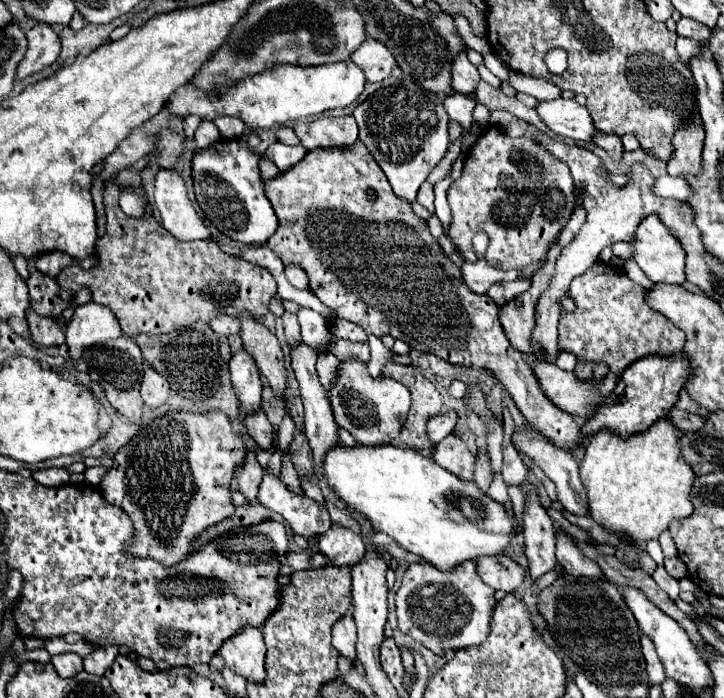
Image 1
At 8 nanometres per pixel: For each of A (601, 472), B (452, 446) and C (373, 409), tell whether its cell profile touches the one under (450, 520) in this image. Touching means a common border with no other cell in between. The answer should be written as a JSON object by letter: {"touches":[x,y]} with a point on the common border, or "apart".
{"A":"apart","B":{"touches":[447,470]},"C":{"touches":[375,444]}}

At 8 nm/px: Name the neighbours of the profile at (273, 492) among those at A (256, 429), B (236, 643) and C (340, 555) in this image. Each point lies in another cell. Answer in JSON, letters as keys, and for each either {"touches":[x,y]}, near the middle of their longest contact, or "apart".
{"A":"apart","B":"apart","C":{"touches":[325,531]}}

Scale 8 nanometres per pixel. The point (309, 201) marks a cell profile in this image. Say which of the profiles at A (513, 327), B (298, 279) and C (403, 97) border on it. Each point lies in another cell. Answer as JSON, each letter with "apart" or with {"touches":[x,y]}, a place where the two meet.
{"A":{"touches":[507,337]},"B":{"touches":[303,269]},"C":{"touches":[383,172]}}

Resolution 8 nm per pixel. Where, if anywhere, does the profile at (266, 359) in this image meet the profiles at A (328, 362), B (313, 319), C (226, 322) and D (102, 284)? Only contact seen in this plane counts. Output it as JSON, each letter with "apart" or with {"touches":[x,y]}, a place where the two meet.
{"A":"apart","B":"apart","C":{"touches":[238,324]},"D":{"touches":[249,314]}}

